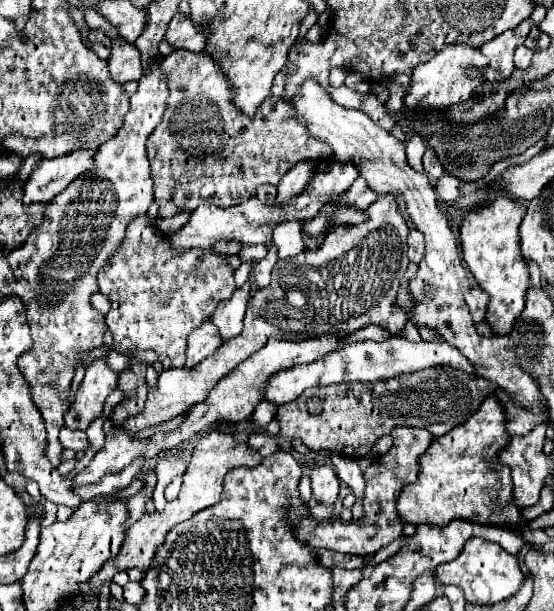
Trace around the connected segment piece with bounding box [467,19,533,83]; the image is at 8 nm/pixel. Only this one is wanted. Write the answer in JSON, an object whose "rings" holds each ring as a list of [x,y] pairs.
{"rings":[[[527,19],[523,21],[519,27],[515,29],[507,29],[505,33],[501,33],[499,37],[487,41],[485,45],[479,47],[479,51],[485,57],[491,57],[491,63],[485,67],[467,67],[467,75],[471,77],[479,77],[483,75],[485,81],[489,83],[497,83],[497,81],[505,81],[515,65],[513,65],[513,53],[519,45],[525,43],[529,29],[533,27],[533,21]]]}

